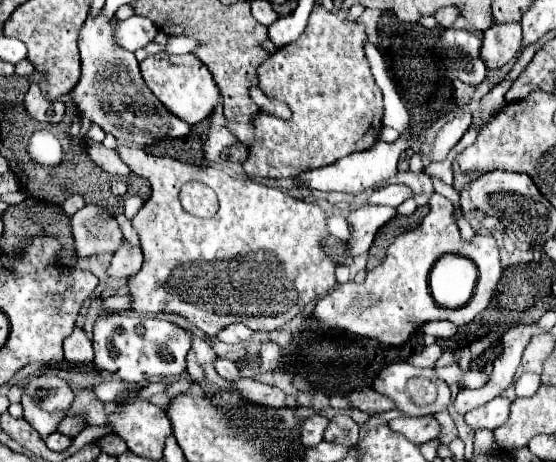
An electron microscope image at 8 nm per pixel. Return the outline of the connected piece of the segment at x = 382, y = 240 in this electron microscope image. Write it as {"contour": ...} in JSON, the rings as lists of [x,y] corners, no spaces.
{"contour":[[[418,206],[416,212],[412,216],[400,216],[396,214],[390,222],[386,222],[378,234],[376,234],[376,240],[372,244],[372,250],[370,250],[370,260],[368,260],[368,268],[374,268],[380,264],[382,260],[382,252],[384,248],[402,232],[402,230],[408,230],[408,228],[414,228],[416,224],[422,222],[422,218],[428,214],[428,206]]]}

